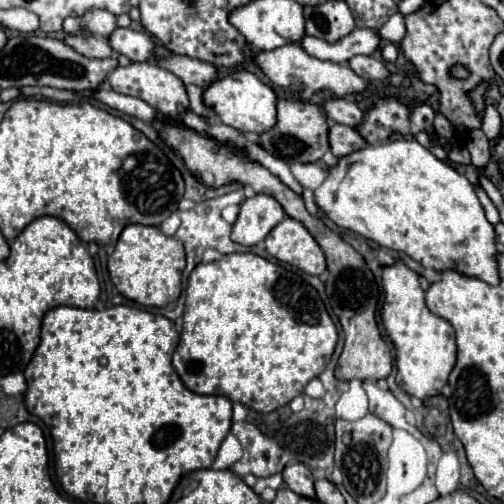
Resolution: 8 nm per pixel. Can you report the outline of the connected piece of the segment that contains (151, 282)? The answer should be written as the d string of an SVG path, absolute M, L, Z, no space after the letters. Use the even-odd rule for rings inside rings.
M127 225L115 245L115 251L109 255L107 269L113 285L123 297L145 307L165 307L169 303L175 303L181 295L185 251L177 239L163 235L157 227Z

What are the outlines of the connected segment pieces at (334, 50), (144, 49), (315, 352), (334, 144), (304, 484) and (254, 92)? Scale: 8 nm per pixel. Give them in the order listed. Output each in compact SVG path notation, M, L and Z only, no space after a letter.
M355 29L339 43L323 43L323 39L307 35L301 45L309 55L317 59L327 59L333 63L349 63L349 59L355 55L373 55L381 45L381 37L377 29Z
M117 27L109 35L109 45L119 55L127 55L131 61L149 61L153 57L153 41L147 33Z
M229 253L213 263L199 263L187 285L183 331L173 353L181 381L199 395L225 395L261 413L285 407L305 385L321 375L337 345L337 327L319 293L299 271L271 263L255 253Z
M335 123L331 125L331 131L329 131L329 145L335 157L347 157L353 151L367 147L367 141L359 135L357 129Z
M289 463L283 469L283 481L297 495L303 495L303 497L309 497L309 499L315 497L315 489L313 489L315 479L311 475L311 469L307 469L303 463Z
M243 69L217 79L211 87L205 89L203 101L205 101L205 105L213 107L213 111L219 115L219 119L225 125L231 125L243 133L261 135L261 133L273 129L277 123L277 95L275 95L275 91L269 85L265 85L263 81L259 81L253 73L243 71Z

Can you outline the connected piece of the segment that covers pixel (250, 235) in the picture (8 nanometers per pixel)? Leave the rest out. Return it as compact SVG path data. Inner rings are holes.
M255 195L253 199L245 199L241 203L231 239L241 245L257 245L283 219L285 211L271 195Z

